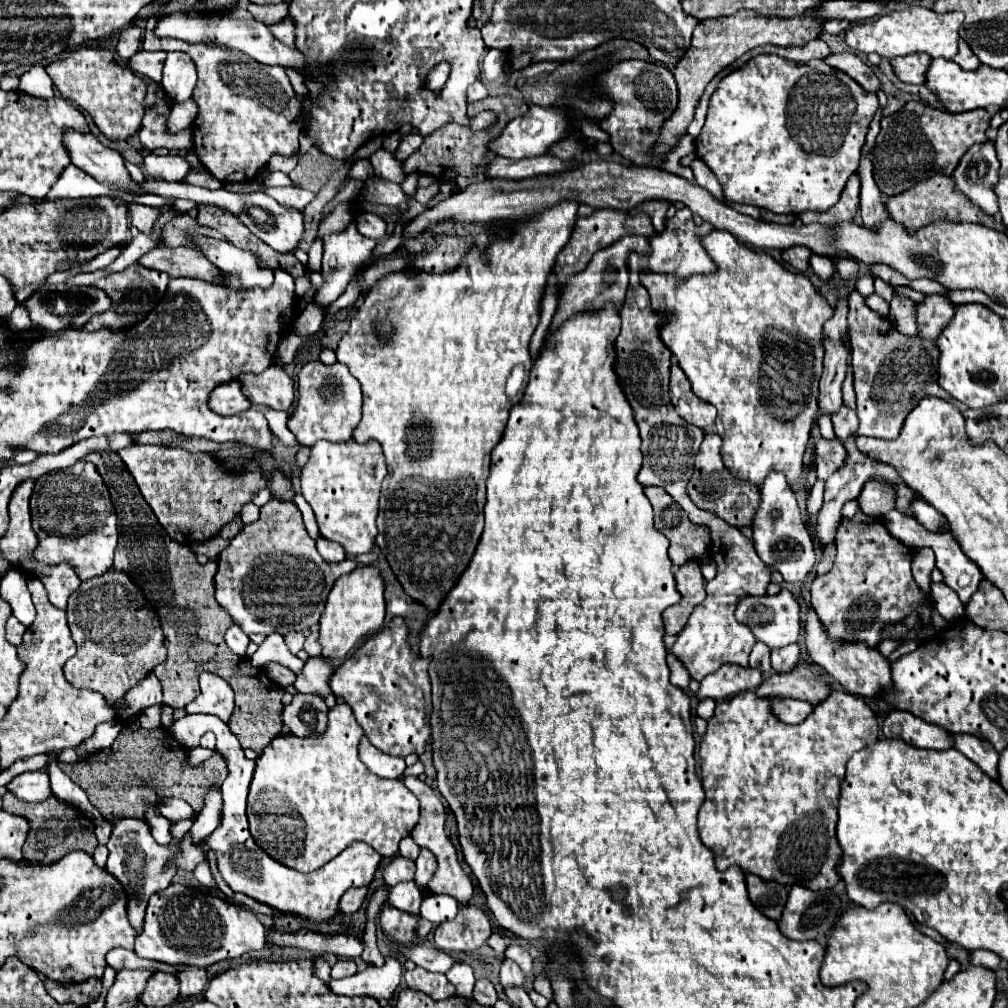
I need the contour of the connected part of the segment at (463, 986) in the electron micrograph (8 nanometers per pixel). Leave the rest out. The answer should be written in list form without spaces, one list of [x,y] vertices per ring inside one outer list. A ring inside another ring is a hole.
[[[456,964],[446,972],[446,978],[456,986],[456,994],[464,998],[472,998],[472,988],[474,988],[474,974],[472,968],[466,964]]]

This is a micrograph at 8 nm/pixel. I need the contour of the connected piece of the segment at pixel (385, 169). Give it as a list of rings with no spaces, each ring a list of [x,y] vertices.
[[[380,149],[370,157],[371,165],[377,176],[386,180],[401,184],[401,166],[402,162],[398,161],[389,151]]]

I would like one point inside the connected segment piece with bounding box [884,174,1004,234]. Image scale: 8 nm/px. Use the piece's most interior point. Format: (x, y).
(935, 199)

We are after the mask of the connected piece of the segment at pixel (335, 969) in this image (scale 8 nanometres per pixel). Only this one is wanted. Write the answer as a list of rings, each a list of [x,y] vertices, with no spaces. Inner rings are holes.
[[[338,960],[332,966],[332,978],[346,978],[346,976],[354,976],[358,972],[358,966],[354,960]]]

